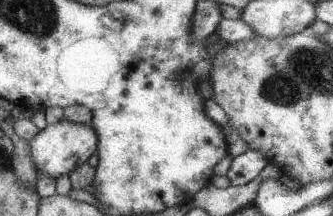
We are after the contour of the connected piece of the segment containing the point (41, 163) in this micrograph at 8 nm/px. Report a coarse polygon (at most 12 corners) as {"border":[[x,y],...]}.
{"border":[[91,123],[47,125],[27,151],[37,172],[57,180],[97,153]]}

